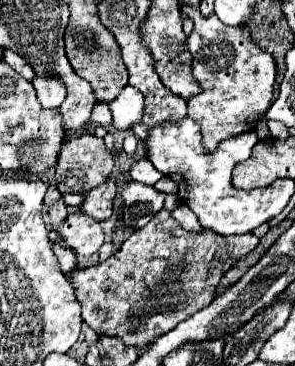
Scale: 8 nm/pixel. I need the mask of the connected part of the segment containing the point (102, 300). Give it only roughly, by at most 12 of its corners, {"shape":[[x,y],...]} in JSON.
{"shape":[[159,211],[71,271],[83,321],[145,347],[207,307],[253,233]]}

